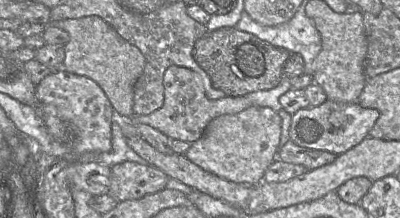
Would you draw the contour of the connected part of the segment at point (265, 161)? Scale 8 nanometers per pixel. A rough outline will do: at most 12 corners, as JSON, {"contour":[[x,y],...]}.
{"contour":[[251,106],[214,118],[184,154],[258,185],[278,159],[282,120]]}

